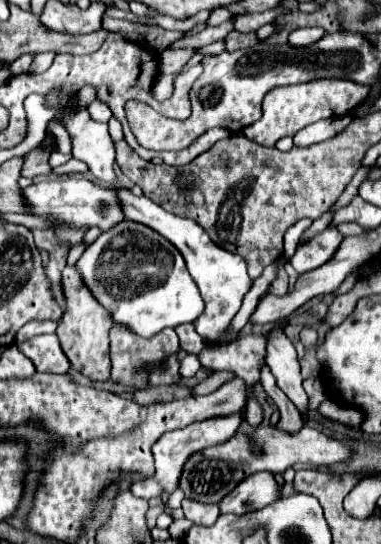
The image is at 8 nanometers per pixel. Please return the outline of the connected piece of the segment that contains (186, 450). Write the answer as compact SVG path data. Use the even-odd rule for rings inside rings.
M237 411L237 413L231 413L231 415L221 415L221 417L211 417L211 419L205 419L205 421L195 421L183 429L175 429L175 431L167 431L165 435L161 435L161 439L153 445L153 457L155 462L155 475L139 481L135 479L131 483L131 493L135 497L143 497L143 499L153 499L153 497L159 497L163 491L167 493L173 493L177 487L179 487L179 477L181 477L181 471L183 471L183 465L185 461L197 453L197 451L203 451L207 447L213 447L213 445L219 445L223 441L229 441L239 425L243 423L243 411Z

